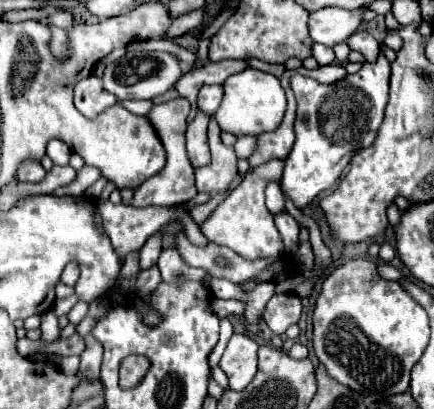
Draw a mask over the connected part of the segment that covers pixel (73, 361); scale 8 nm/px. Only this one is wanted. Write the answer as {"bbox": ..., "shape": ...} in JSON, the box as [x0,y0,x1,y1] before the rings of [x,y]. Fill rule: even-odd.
{"bbox":[59,356,80,374],"shape":[[[70,356],[62,359],[59,370],[63,374],[77,374],[80,365],[80,358],[78,356]]]}

